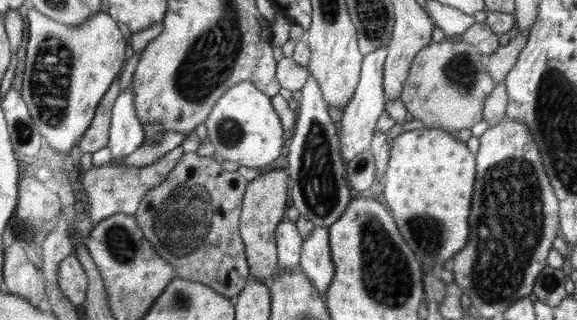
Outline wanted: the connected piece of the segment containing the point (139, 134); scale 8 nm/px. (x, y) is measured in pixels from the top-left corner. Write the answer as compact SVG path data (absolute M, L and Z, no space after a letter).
M128 86L119 92L112 106L109 142L107 143L113 156L112 165L123 165L123 159L145 141L143 133L143 125L134 109L133 87Z

